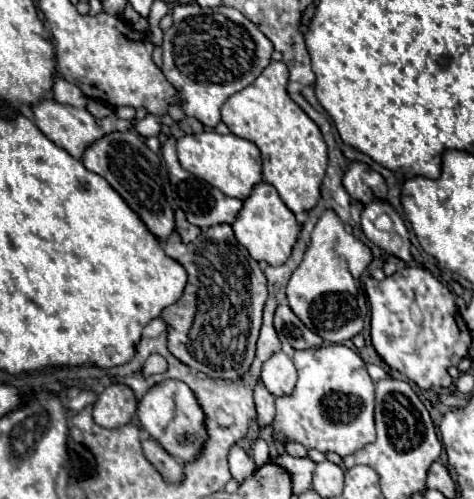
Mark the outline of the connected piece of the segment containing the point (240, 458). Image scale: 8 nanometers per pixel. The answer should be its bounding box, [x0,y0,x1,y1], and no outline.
[229,443,257,483]

